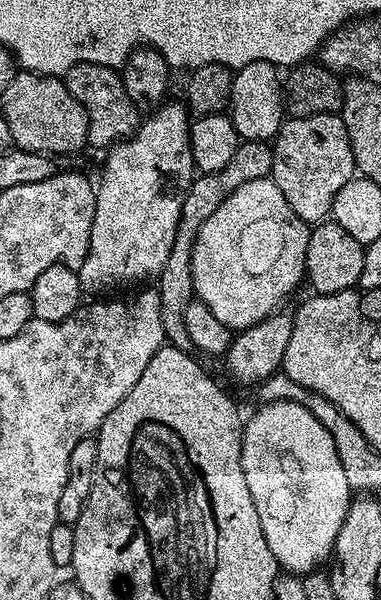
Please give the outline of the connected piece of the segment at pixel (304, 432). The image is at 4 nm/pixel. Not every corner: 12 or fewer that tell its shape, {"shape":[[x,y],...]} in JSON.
{"shape":[[306,407],[242,427],[263,538],[289,574],[335,552],[350,486]]}

